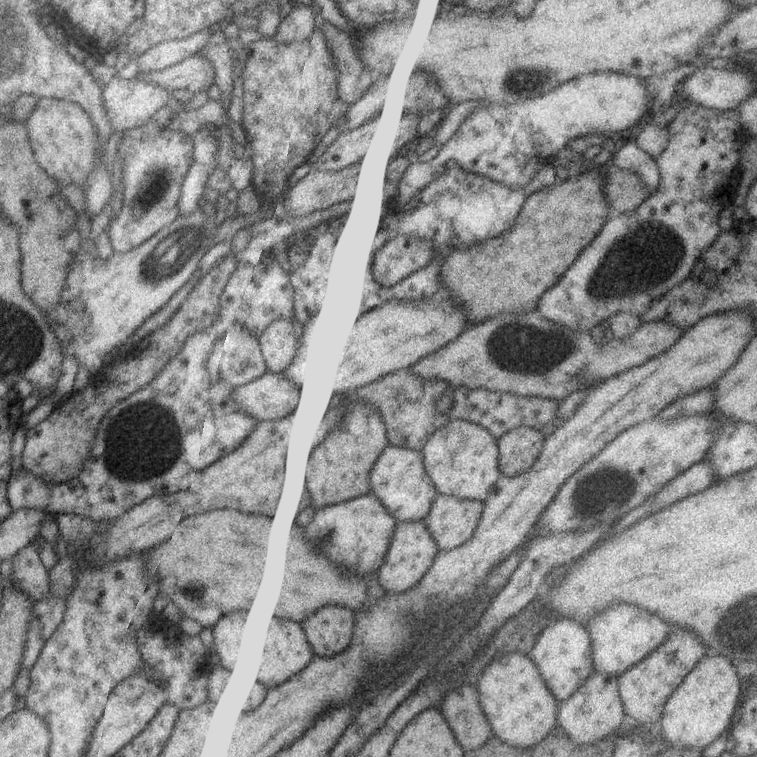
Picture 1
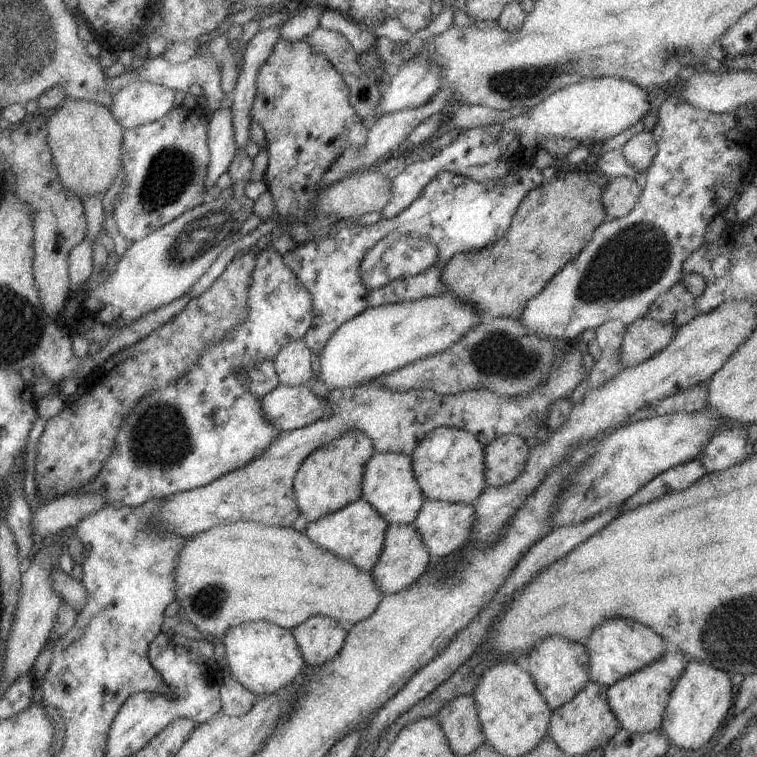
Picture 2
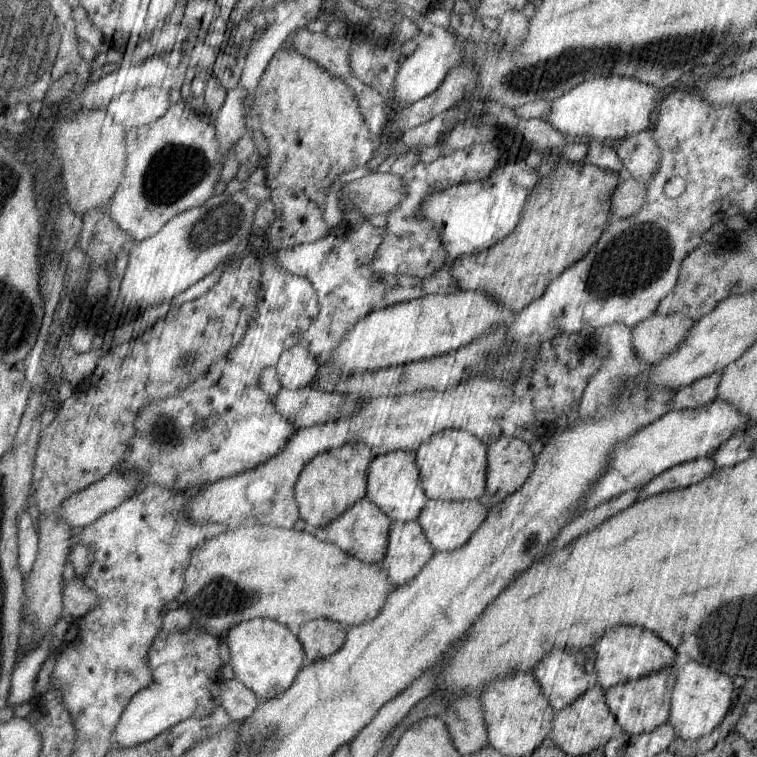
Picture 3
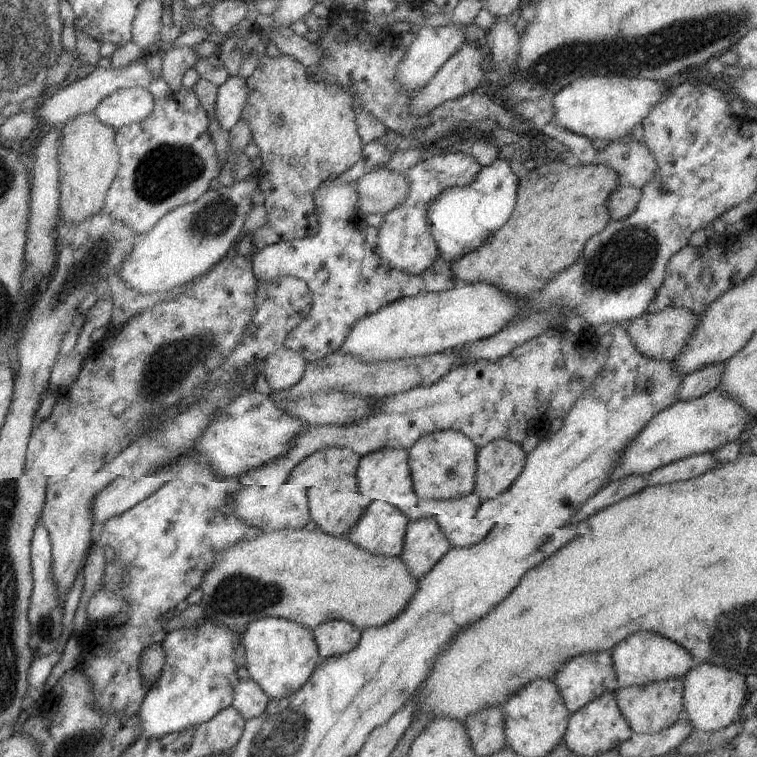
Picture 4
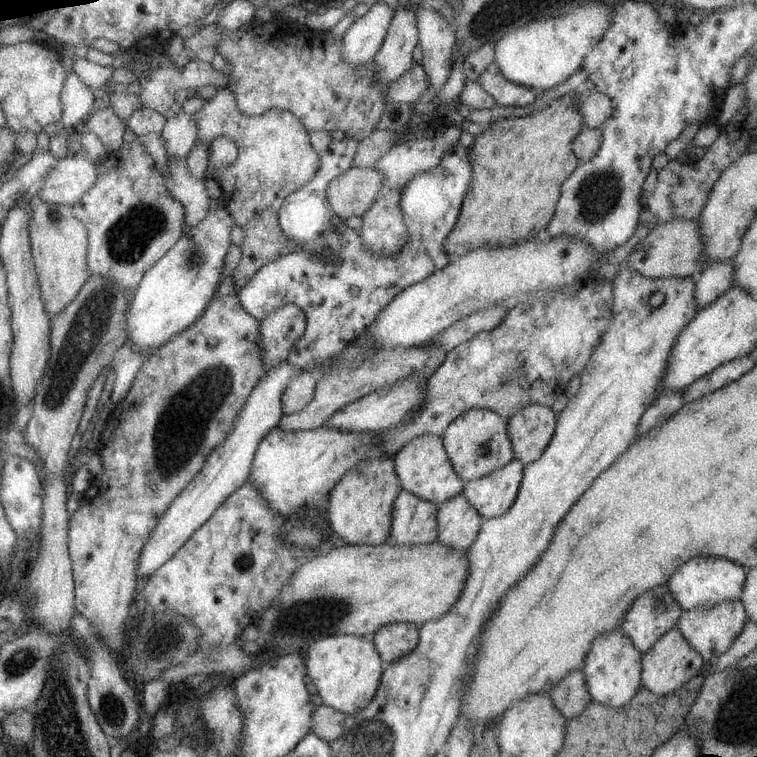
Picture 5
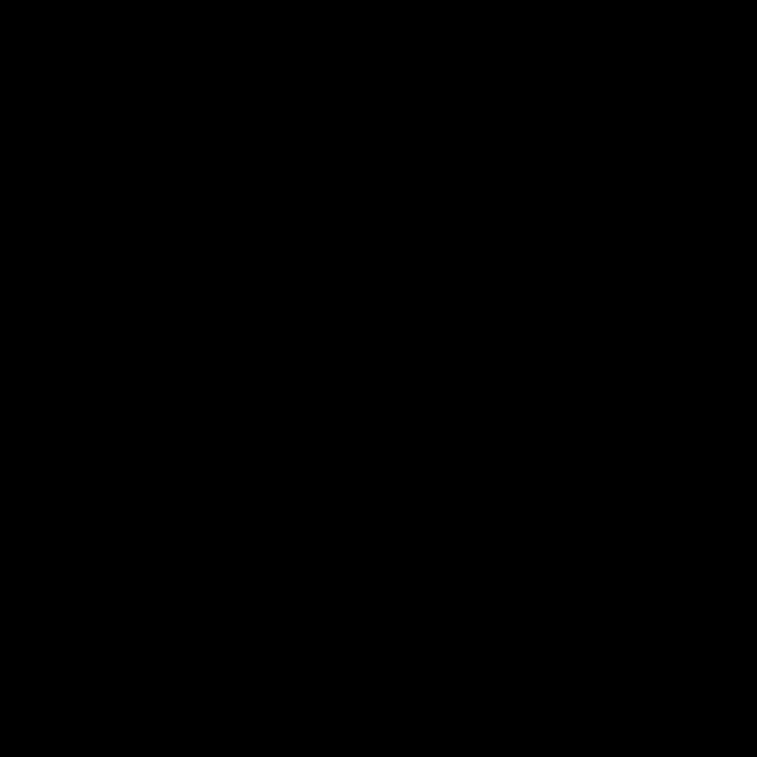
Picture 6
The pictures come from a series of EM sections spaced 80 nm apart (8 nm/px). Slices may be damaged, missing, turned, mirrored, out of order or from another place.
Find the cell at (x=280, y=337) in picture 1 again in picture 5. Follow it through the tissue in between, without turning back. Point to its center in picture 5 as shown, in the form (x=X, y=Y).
(x=300, y=391)

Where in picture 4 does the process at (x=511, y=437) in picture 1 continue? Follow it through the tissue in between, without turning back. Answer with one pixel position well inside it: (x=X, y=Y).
(x=499, y=463)

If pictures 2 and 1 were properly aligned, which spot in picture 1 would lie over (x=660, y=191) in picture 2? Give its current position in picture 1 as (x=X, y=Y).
(x=674, y=186)

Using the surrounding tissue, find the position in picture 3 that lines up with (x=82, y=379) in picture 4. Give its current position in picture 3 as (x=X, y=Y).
(x=94, y=380)

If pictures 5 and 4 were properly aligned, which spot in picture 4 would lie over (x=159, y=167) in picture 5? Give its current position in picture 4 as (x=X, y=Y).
(x=210, y=116)

